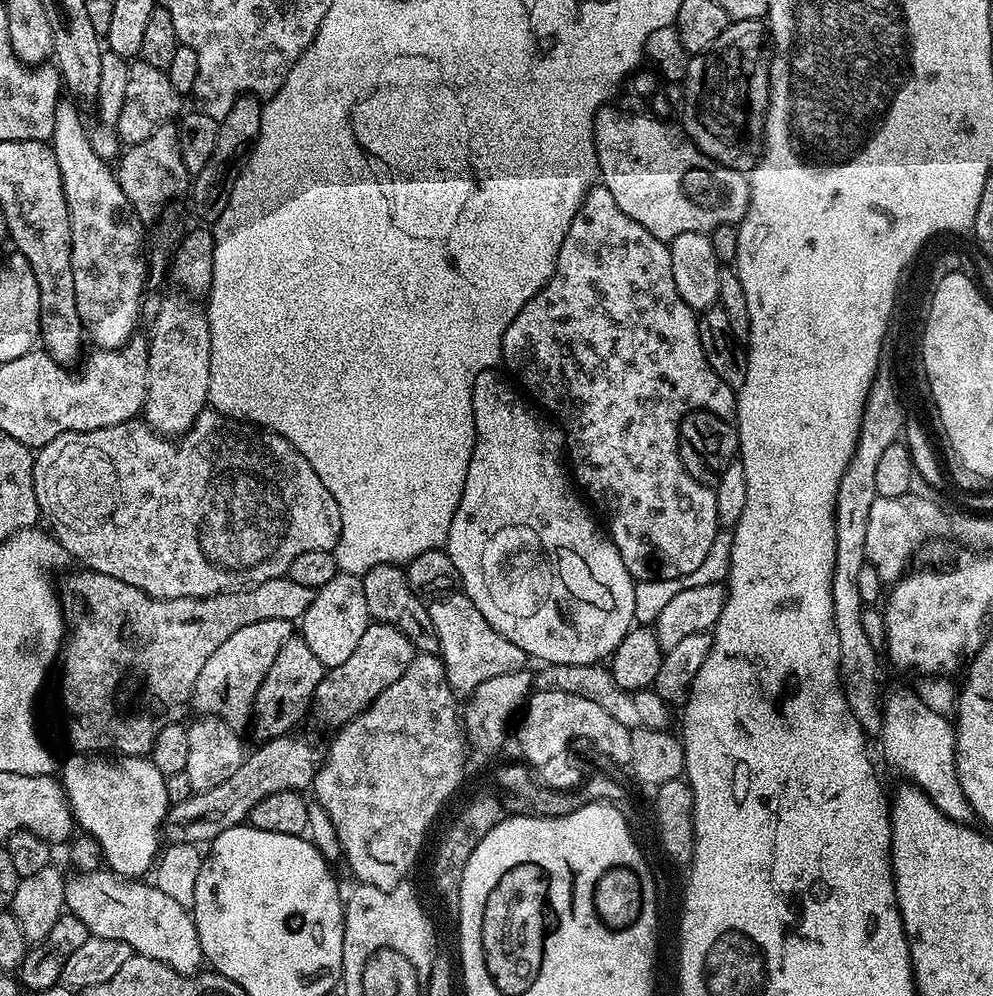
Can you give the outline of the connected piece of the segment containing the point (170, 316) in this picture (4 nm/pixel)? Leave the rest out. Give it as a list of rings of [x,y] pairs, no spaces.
[[[187,295],[168,296],[160,304],[156,317],[152,320],[152,333],[147,333],[148,365],[146,366],[146,402],[142,419],[149,428],[159,436],[175,438],[182,435],[198,418],[198,414],[209,407],[208,391],[210,390],[210,330],[208,314],[200,308],[195,299]]]

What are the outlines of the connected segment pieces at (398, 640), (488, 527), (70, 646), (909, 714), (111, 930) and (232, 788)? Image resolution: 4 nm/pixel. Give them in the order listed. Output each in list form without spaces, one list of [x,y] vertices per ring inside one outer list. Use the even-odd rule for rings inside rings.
[[[369,623],[366,634],[358,641],[354,654],[346,658],[338,666],[325,671],[322,682],[318,682],[316,699],[314,701],[314,716],[324,724],[329,724],[332,730],[339,730],[349,724],[359,713],[368,709],[368,706],[386,690],[386,686],[394,686],[402,674],[406,674],[406,666],[410,666],[414,649],[410,638],[402,634],[389,624]]]
[[[489,370],[478,374],[478,378],[474,378],[474,390],[472,391],[472,409],[476,427],[474,454],[470,458],[470,470],[466,470],[466,486],[462,490],[462,498],[458,502],[458,510],[454,510],[454,522],[450,522],[446,551],[451,561],[454,562],[454,566],[457,567],[460,575],[459,583],[462,585],[464,595],[470,598],[470,602],[474,602],[474,606],[478,606],[478,610],[482,610],[482,618],[486,618],[486,622],[490,622],[490,626],[494,626],[494,630],[498,630],[498,634],[502,634],[502,638],[510,638],[510,642],[514,642],[514,646],[518,646],[518,650],[525,652],[533,661],[545,660],[543,663],[548,666],[594,664],[603,661],[605,658],[611,657],[624,636],[634,627],[635,583],[631,574],[626,570],[626,562],[622,562],[622,554],[618,554],[611,539],[602,531],[597,517],[593,515],[589,505],[582,499],[581,493],[570,475],[570,468],[566,463],[565,433],[555,423],[547,424],[543,420],[543,418],[545,419],[543,415],[535,416],[524,405],[525,397],[519,391],[516,393],[498,373],[499,371]]]
[[[79,570],[73,576],[64,580],[64,585],[59,585],[58,595],[64,609],[66,621],[66,643],[62,649],[62,664],[64,660],[64,677],[60,680],[60,696],[64,699],[64,716],[68,719],[68,744],[76,754],[119,754],[122,756],[144,756],[152,748],[154,738],[158,730],[164,724],[174,724],[183,721],[184,711],[189,711],[192,702],[192,691],[198,682],[198,674],[202,674],[202,666],[206,666],[210,654],[230,638],[242,626],[250,626],[254,622],[262,622],[270,618],[282,618],[289,622],[299,621],[301,616],[310,610],[314,590],[310,586],[301,586],[298,582],[289,580],[284,576],[274,578],[270,582],[262,582],[256,588],[244,588],[241,592],[219,592],[213,596],[198,598],[174,598],[173,600],[159,600],[148,596],[138,586],[130,586],[118,578],[110,578],[110,574],[93,572],[91,570]]]
[[[915,691],[891,692],[882,701],[882,726],[878,733],[884,756],[904,775],[903,779],[928,795],[930,802],[942,810],[949,820],[968,822],[973,819],[972,807],[962,794],[956,773],[956,729],[953,721],[934,714]]]
[[[111,870],[81,872],[73,877],[73,880],[71,877],[65,883],[64,903],[67,911],[78,917],[86,925],[91,935],[126,942],[126,946],[130,946],[135,955],[149,956],[158,962],[168,964],[174,971],[181,972],[183,976],[191,976],[201,967],[201,965],[199,966],[202,964],[200,939],[196,924],[192,921],[191,911],[178,906],[178,902],[174,902],[174,898],[162,894],[162,890],[158,890],[155,883],[141,882],[136,878],[121,878]]]
[[[296,735],[275,736],[273,740],[261,743],[256,746],[260,748],[254,749],[253,752],[251,749],[245,755],[242,766],[238,770],[234,770],[234,774],[230,774],[230,778],[226,778],[226,782],[222,782],[222,786],[214,786],[205,792],[193,792],[191,796],[186,798],[186,802],[171,805],[168,810],[168,817],[164,819],[163,839],[168,844],[207,845],[209,842],[216,840],[218,834],[222,834],[222,830],[237,828],[239,824],[245,823],[248,820],[250,810],[262,798],[268,798],[270,794],[278,794],[279,792],[303,793],[305,790],[311,789],[313,782],[316,781],[316,772],[320,769],[322,763],[322,752],[321,749],[319,752],[306,737]]]

